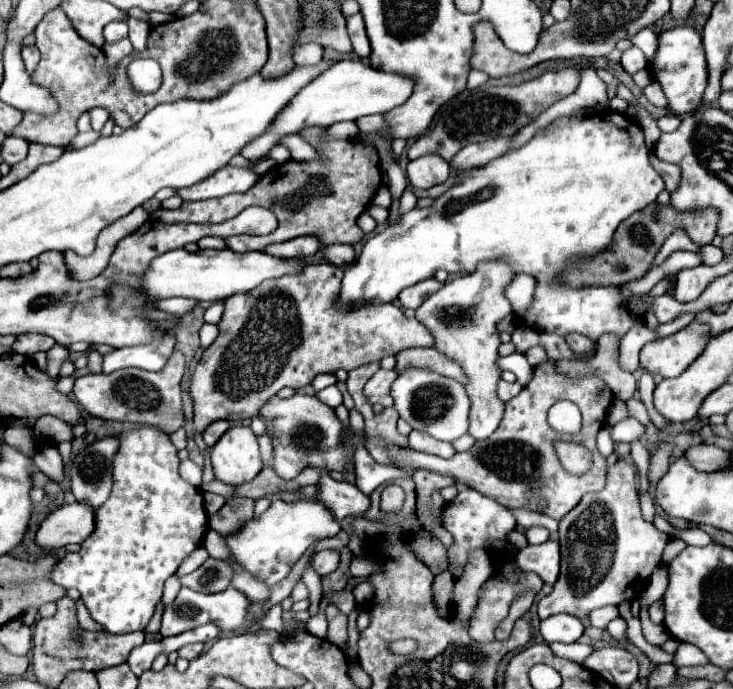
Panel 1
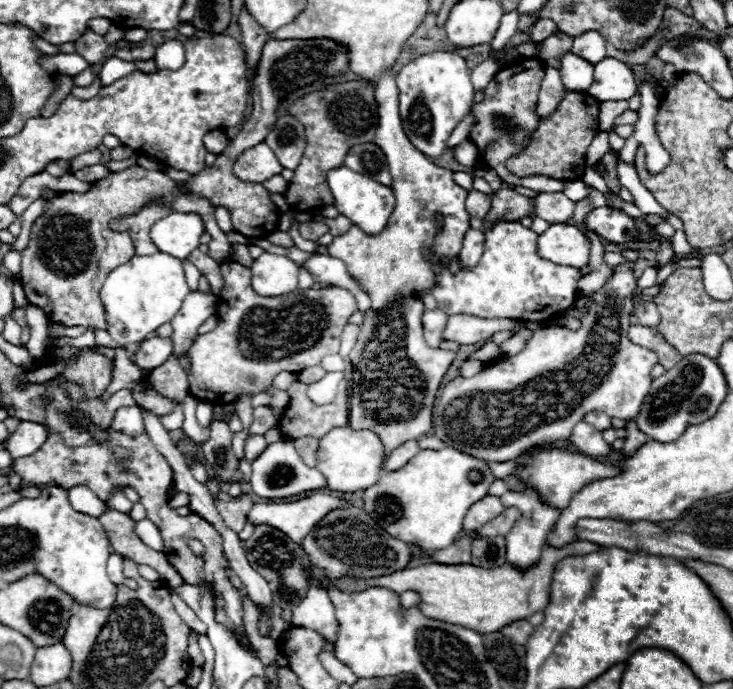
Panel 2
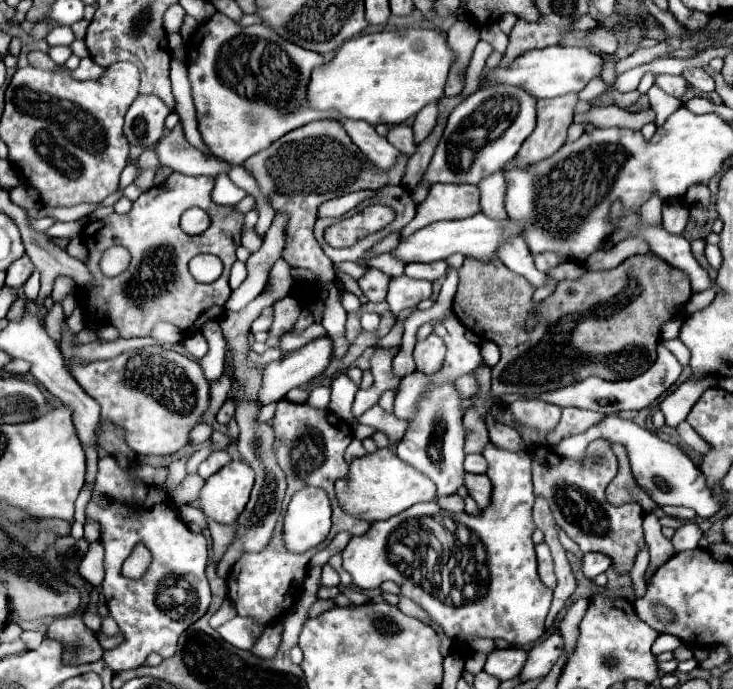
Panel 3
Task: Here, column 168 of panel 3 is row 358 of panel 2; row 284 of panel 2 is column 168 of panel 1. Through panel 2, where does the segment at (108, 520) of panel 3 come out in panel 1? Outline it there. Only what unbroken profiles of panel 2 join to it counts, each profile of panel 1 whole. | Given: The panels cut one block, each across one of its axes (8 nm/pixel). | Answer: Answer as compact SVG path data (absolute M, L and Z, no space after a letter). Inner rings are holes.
M180 588L176 600L168 606L164 606L164 614L162 614L162 628L160 628L160 634L162 636L176 636L176 634L182 634L186 630L192 630L196 626L202 626L202 624L216 624L222 628L224 634L230 634L230 632L236 632L236 630L242 630L244 628L244 620L246 620L246 610L248 610L248 600L242 592L234 590L234 588L228 588L224 592L218 592L218 594L202 594L202 592L192 592L190 588Z

